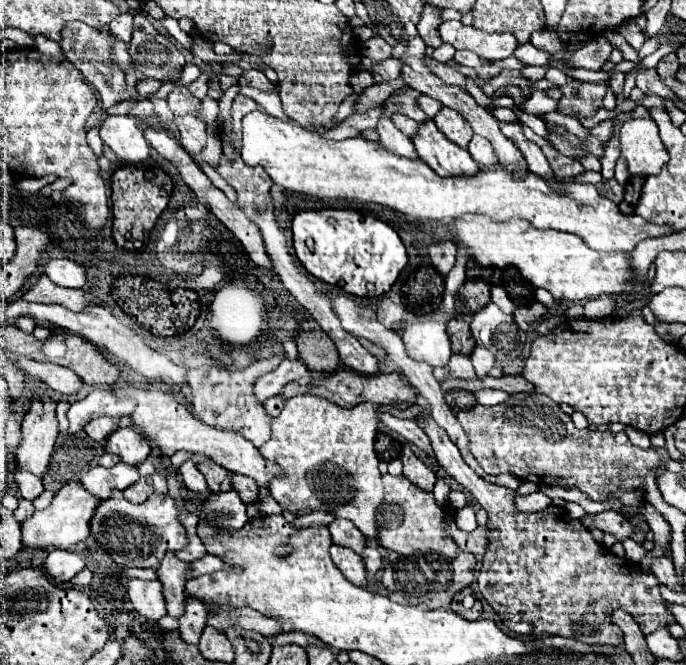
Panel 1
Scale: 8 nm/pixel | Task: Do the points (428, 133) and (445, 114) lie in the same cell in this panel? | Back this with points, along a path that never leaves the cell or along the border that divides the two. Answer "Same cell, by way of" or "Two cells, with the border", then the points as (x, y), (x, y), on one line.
Two cells, with the border (433, 120), (449, 141), (456, 143), (459, 147), (467, 148)

